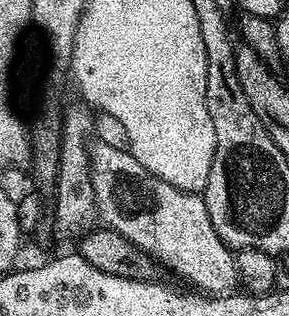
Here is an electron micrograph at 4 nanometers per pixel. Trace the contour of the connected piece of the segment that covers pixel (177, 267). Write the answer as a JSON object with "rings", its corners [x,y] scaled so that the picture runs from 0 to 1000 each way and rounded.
{"rings":[[[346,453],[325,456],[308,509],[343,687],[374,722],[426,744],[426,756],[439,756],[467,785],[529,816],[554,848],[561,839],[564,848],[588,851],[606,873],[630,877],[654,899],[644,905],[699,930],[779,934],[824,911],[827,880],[810,791],[779,775],[758,756],[744,718],[730,718],[706,620],[651,611],[533,560],[488,525],[481,503],[467,503],[443,468],[415,472]]]}

